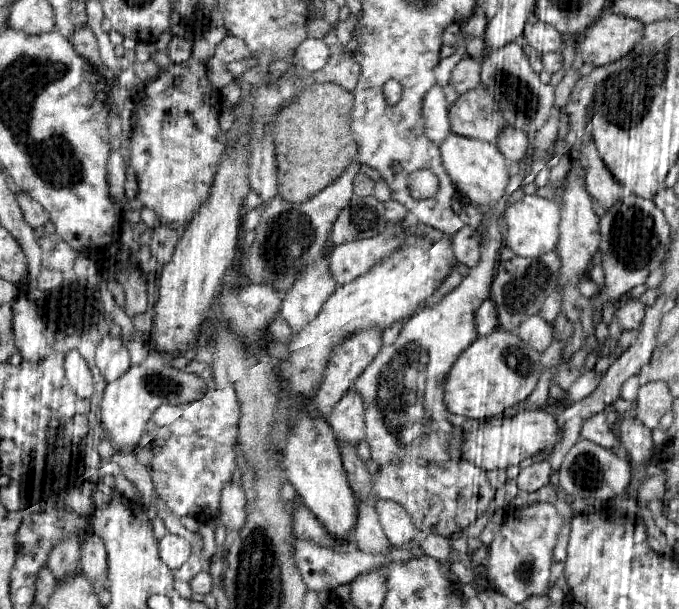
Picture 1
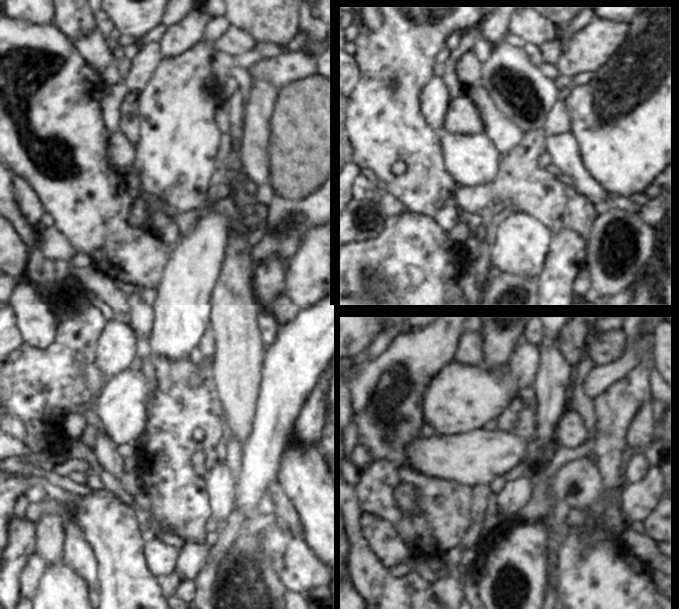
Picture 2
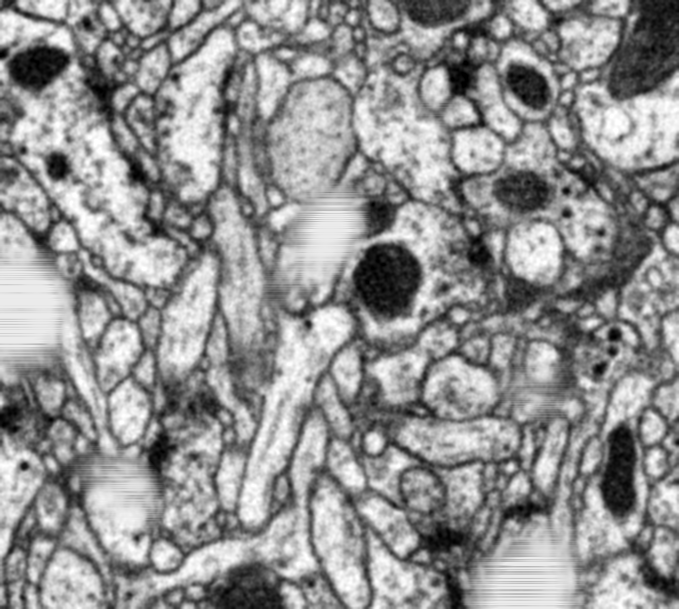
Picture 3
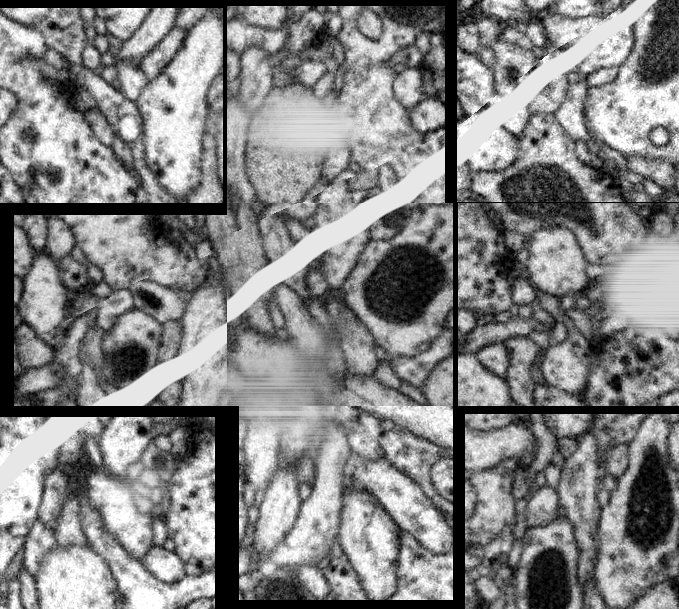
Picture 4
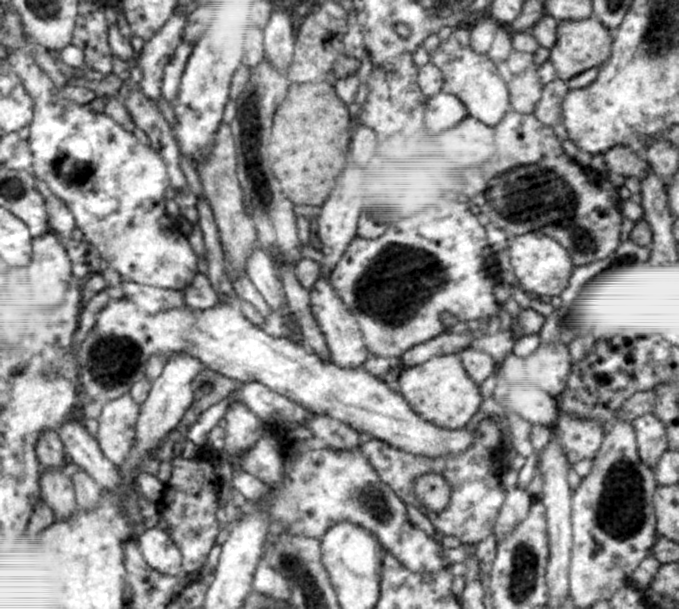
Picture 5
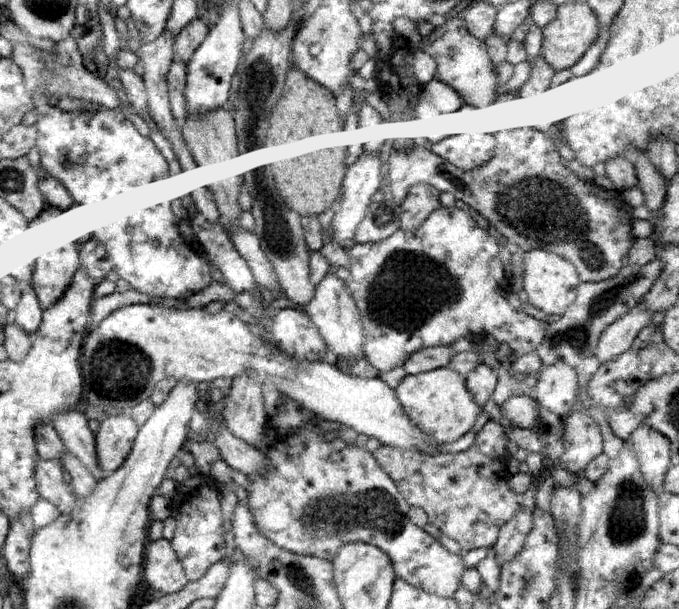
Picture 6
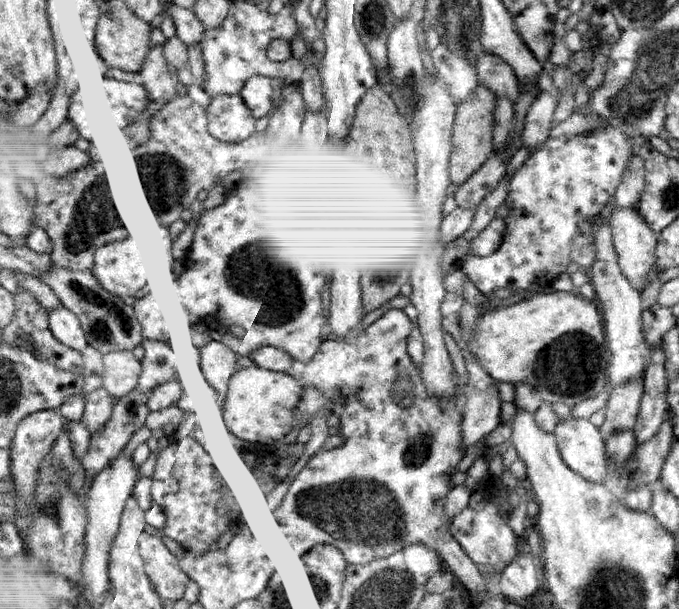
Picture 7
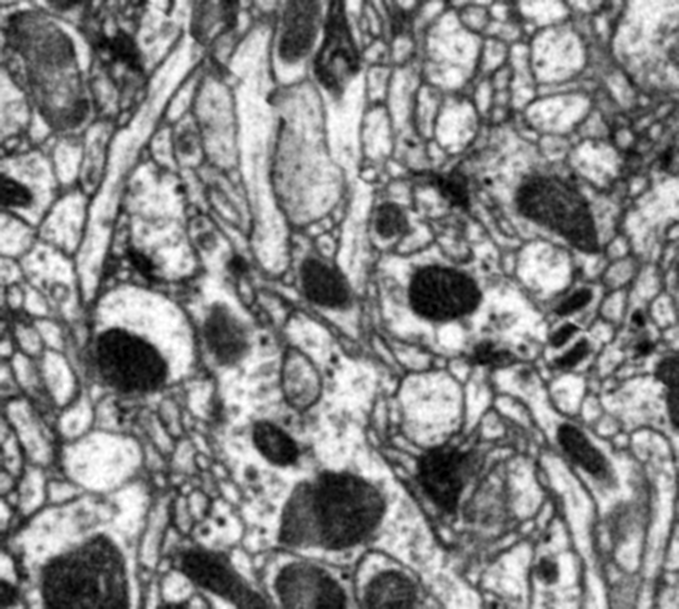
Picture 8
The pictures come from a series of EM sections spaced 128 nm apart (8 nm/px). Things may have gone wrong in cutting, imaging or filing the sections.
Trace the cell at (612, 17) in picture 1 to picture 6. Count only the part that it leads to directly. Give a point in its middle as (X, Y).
(574, 31)

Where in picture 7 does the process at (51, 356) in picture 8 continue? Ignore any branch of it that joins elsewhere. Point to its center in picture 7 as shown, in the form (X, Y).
(623, 400)

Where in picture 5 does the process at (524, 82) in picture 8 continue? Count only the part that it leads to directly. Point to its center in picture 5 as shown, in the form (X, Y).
(549, 108)

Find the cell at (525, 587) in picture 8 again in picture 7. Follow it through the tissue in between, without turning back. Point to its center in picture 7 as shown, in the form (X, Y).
(161, 567)

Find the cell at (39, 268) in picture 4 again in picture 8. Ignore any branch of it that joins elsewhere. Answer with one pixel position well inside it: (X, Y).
(64, 226)

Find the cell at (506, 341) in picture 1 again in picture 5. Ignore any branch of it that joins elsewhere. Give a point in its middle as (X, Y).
(441, 392)

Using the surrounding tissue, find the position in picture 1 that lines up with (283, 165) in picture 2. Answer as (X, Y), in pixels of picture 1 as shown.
(285, 171)

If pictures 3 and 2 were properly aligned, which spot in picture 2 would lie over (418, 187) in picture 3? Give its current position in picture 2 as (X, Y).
(410, 193)

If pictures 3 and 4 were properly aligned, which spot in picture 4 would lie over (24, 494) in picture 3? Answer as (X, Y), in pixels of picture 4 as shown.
(25, 505)

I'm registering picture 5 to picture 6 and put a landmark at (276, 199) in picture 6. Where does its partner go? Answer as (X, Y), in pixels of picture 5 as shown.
(274, 192)

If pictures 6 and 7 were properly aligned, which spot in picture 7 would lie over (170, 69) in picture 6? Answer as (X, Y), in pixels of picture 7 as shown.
(512, 81)

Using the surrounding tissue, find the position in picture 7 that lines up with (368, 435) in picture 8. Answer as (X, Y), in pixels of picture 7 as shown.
(327, 434)

